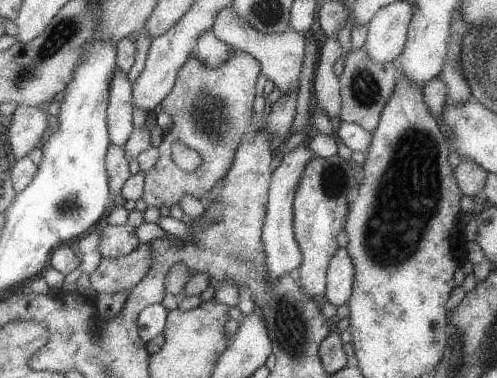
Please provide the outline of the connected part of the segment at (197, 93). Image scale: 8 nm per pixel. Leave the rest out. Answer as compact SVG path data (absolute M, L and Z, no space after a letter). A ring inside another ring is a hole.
M231 50L233 52L219 66L207 66L193 53L177 69L173 86L158 107L171 117L171 128L163 132L158 145L158 158L144 175L142 200L147 207L170 208L183 194L200 199L219 178L225 176L236 148L246 139L260 64L249 53ZM175 141L199 154L201 164L197 168L185 172L172 161L170 150Z

